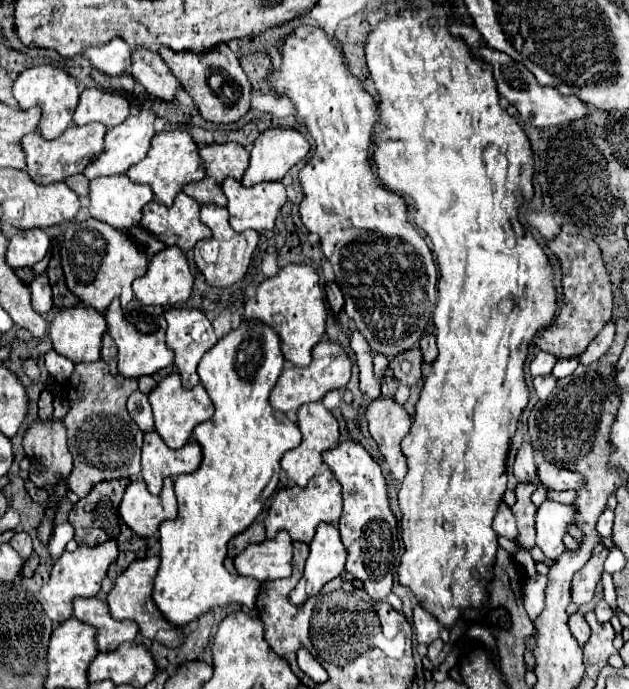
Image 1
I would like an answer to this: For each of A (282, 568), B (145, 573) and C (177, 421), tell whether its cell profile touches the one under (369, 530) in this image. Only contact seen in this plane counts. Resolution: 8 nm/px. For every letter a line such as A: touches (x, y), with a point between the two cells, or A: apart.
A: apart
B: apart
C: apart

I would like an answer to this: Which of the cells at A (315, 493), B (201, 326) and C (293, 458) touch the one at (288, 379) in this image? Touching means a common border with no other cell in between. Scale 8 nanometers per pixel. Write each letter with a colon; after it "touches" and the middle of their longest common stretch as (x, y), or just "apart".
A: apart
B: apart
C: touches (308, 403)

